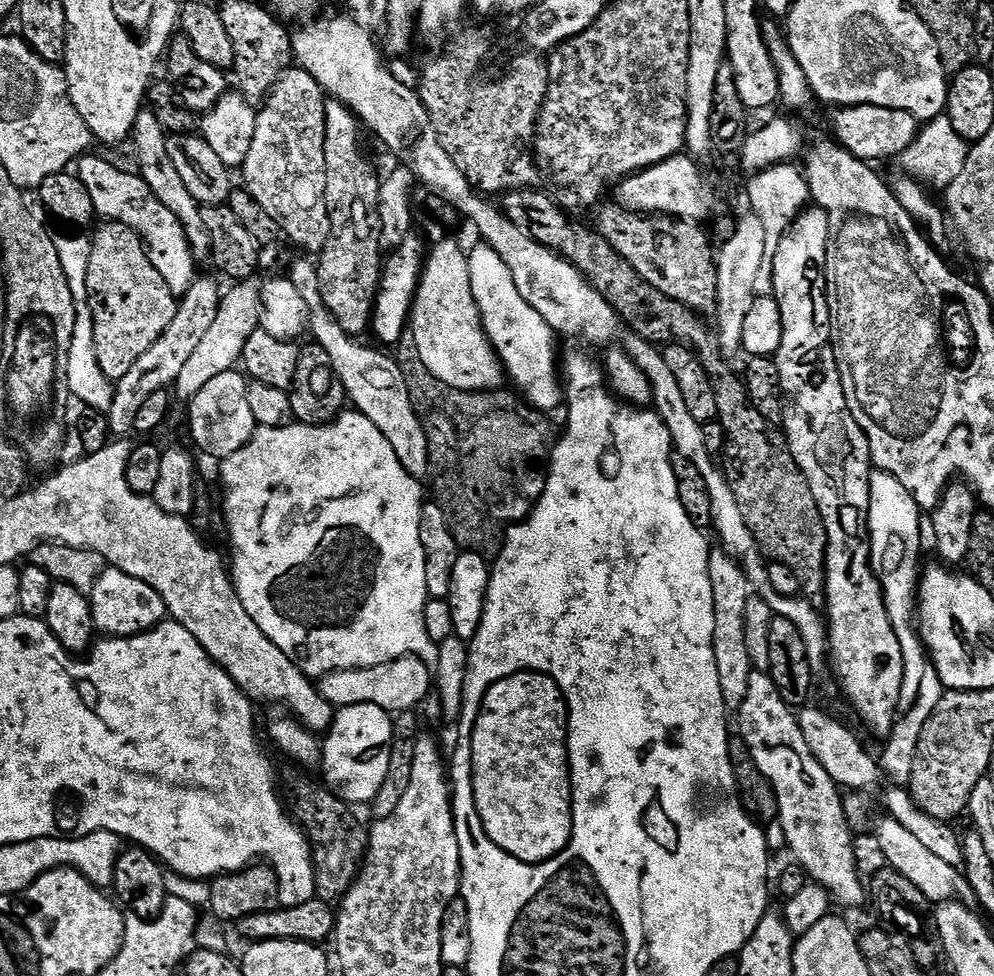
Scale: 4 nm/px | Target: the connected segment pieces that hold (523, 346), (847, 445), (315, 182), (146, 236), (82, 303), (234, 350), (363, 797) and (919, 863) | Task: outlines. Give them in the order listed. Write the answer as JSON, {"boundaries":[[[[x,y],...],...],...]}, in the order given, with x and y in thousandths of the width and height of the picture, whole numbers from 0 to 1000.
{"boundaries":[[[[483,248],[480,251],[470,261],[476,303],[482,311],[491,347],[509,378],[510,388],[519,389],[518,397],[525,403],[526,409],[544,422],[554,423],[554,418],[562,414],[564,417],[565,414],[565,385],[561,380],[561,365],[559,369],[560,345],[545,322],[541,322],[541,318],[537,318],[537,314],[533,314],[533,309],[521,301],[521,293],[517,293],[517,285],[513,285],[509,268],[505,268],[505,264],[501,264],[501,260],[497,260],[497,256],[490,250]]],[[[820,211],[814,212],[798,225],[793,237],[785,245],[783,256],[776,259],[775,279],[777,275],[777,295],[780,306],[785,309],[785,325],[789,334],[789,346],[785,351],[785,358],[780,361],[779,368],[783,379],[787,383],[787,400],[789,401],[789,425],[787,427],[787,442],[793,448],[793,456],[807,482],[811,486],[811,494],[815,494],[815,502],[819,502],[819,514],[823,514],[823,523],[827,527],[827,535],[831,539],[833,548],[833,575],[831,576],[831,596],[829,597],[828,614],[833,615],[833,627],[831,626],[831,642],[833,644],[833,670],[835,684],[841,688],[845,696],[845,705],[849,708],[851,716],[857,720],[857,725],[869,737],[869,742],[881,754],[892,756],[900,744],[903,731],[905,730],[905,708],[907,707],[907,662],[903,662],[903,650],[899,650],[899,641],[895,641],[895,629],[891,629],[891,617],[889,606],[885,603],[885,594],[881,591],[881,583],[877,580],[877,560],[873,558],[873,528],[875,527],[875,490],[879,483],[877,466],[869,439],[863,436],[859,424],[853,419],[851,404],[847,395],[847,387],[843,379],[841,364],[837,358],[837,342],[839,339],[839,316],[835,310],[835,287],[829,284],[829,274],[835,270],[835,243],[833,240],[833,221],[827,214]]],[[[304,69],[290,70],[280,80],[273,94],[261,108],[256,129],[256,145],[252,145],[252,158],[243,170],[245,176],[244,192],[280,227],[283,239],[291,242],[302,254],[321,260],[326,256],[330,243],[330,216],[326,200],[328,199],[328,113],[326,103],[328,95],[316,84],[312,75]]],[[[93,159],[81,160],[74,176],[80,181],[82,191],[87,191],[87,199],[91,199],[91,207],[95,207],[97,221],[135,235],[145,247],[151,268],[155,268],[155,277],[167,285],[167,293],[171,293],[177,304],[184,305],[199,286],[198,263],[189,251],[185,233],[179,223],[175,223],[175,219],[171,219],[171,215],[167,215],[167,211],[163,211],[163,207],[159,207],[159,203],[155,203],[151,191],[141,179],[123,178],[123,174],[115,174],[104,159]]],[[[56,246],[58,264],[62,264],[62,277],[66,277],[66,285],[70,289],[70,297],[74,301],[76,310],[76,333],[74,334],[74,346],[70,355],[70,375],[68,376],[68,390],[73,407],[82,413],[89,414],[90,419],[109,423],[113,415],[115,405],[114,390],[103,379],[103,375],[97,366],[97,350],[95,348],[95,334],[93,333],[93,319],[89,313],[89,269],[93,263],[93,247],[85,246]]],[[[257,283],[242,287],[236,290],[233,296],[226,298],[222,304],[219,323],[215,326],[210,341],[203,346],[202,353],[195,359],[194,366],[187,371],[186,377],[177,388],[175,404],[177,402],[183,413],[190,413],[212,388],[234,380],[240,374],[255,342],[263,335],[265,318],[263,292],[263,286]]],[[[375,721],[348,723],[337,731],[334,745],[324,758],[325,802],[339,816],[352,818],[358,826],[373,825],[374,819],[384,809],[392,789],[392,773],[396,757],[396,738],[391,730]]],[[[890,835],[889,840],[881,844],[881,865],[885,868],[885,873],[889,876],[888,884],[892,888],[903,891],[905,895],[914,900],[915,904],[923,908],[929,915],[933,925],[940,924],[939,927],[955,925],[962,919],[967,925],[974,926],[979,923],[979,917],[974,913],[974,902],[969,894],[959,885],[951,883],[948,879],[942,878],[915,850],[907,846],[899,837]]]]}

